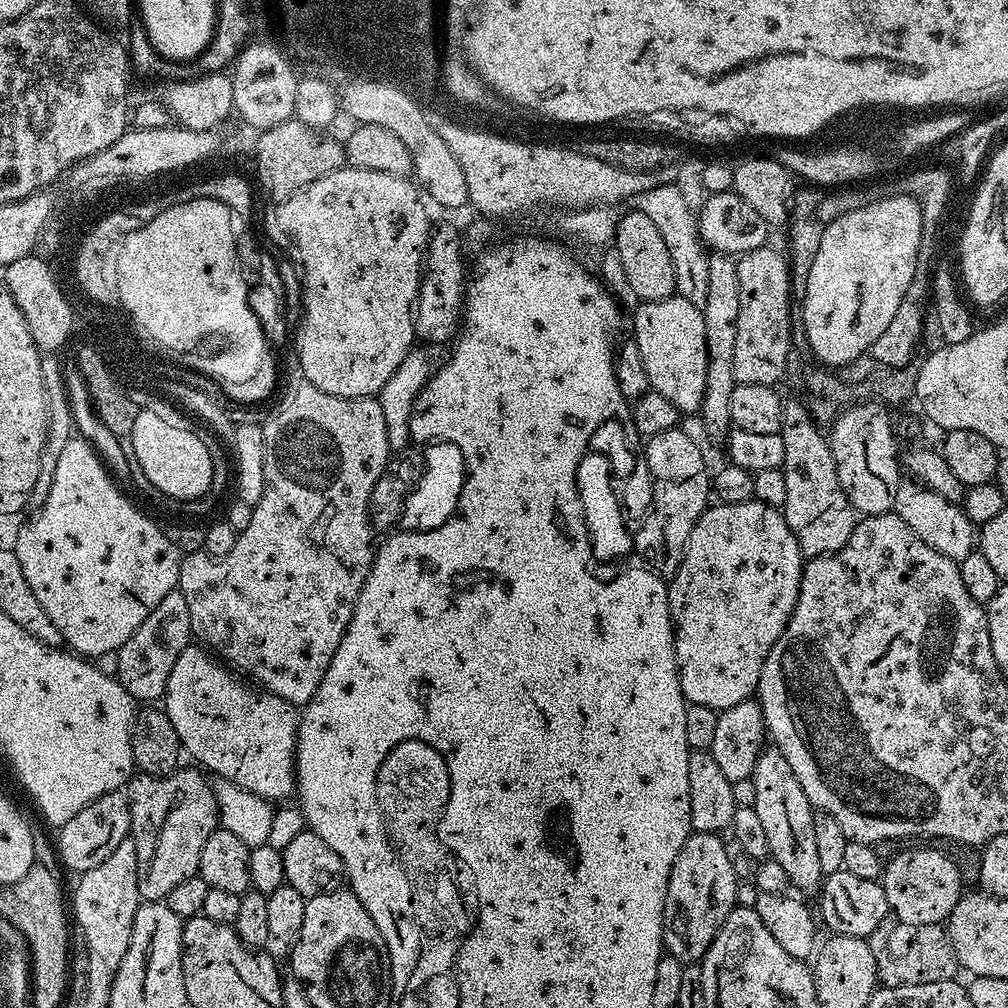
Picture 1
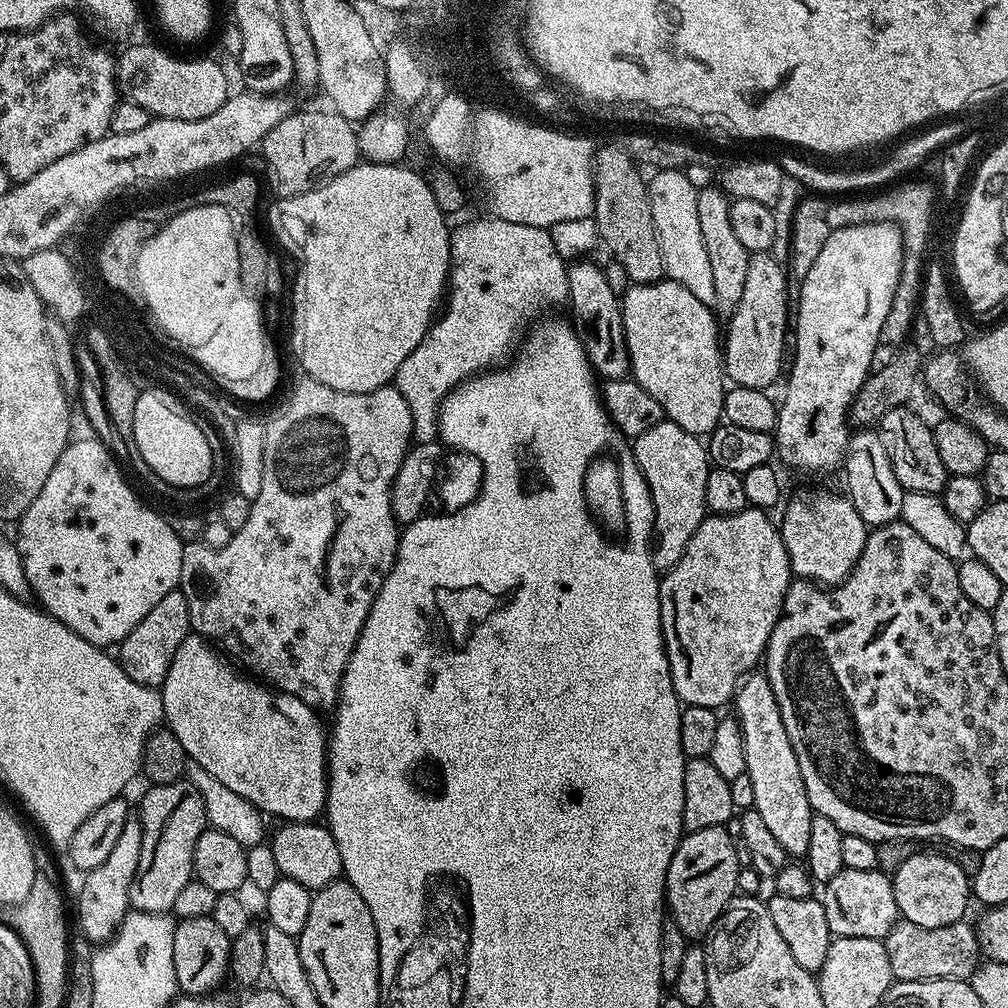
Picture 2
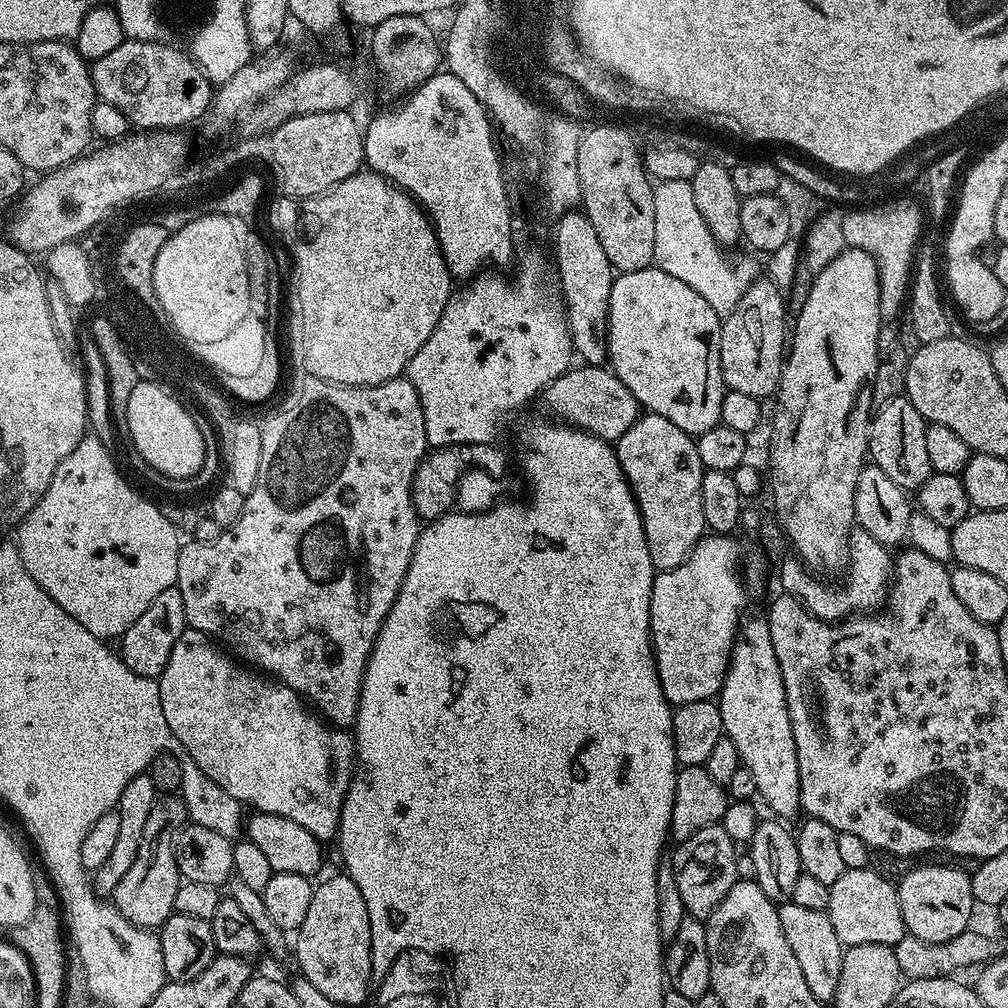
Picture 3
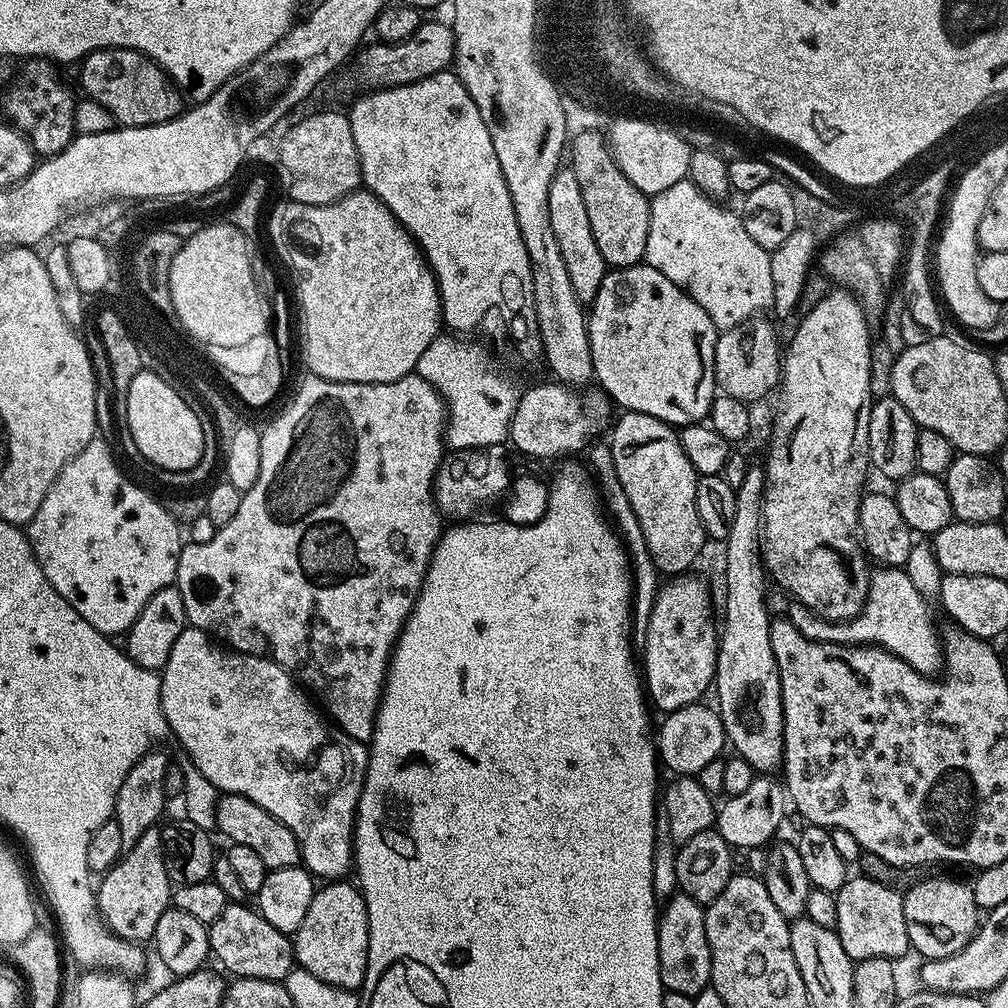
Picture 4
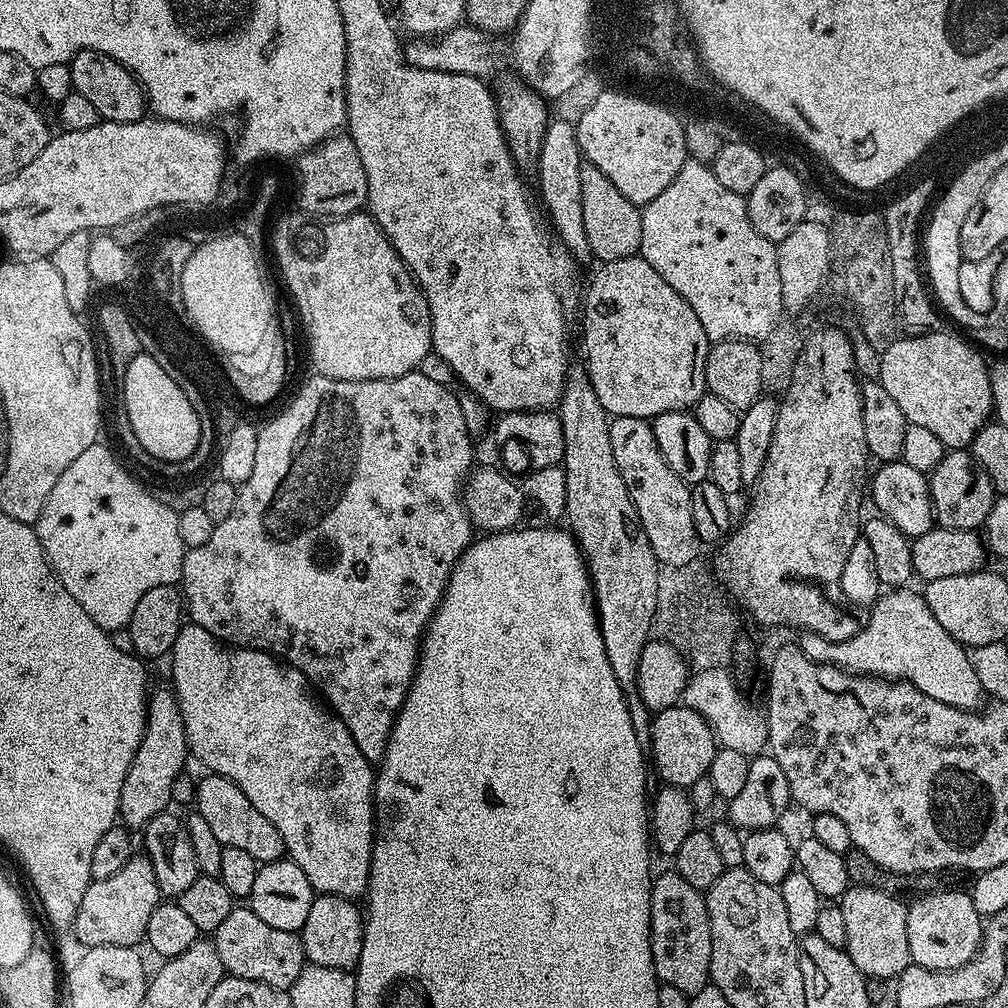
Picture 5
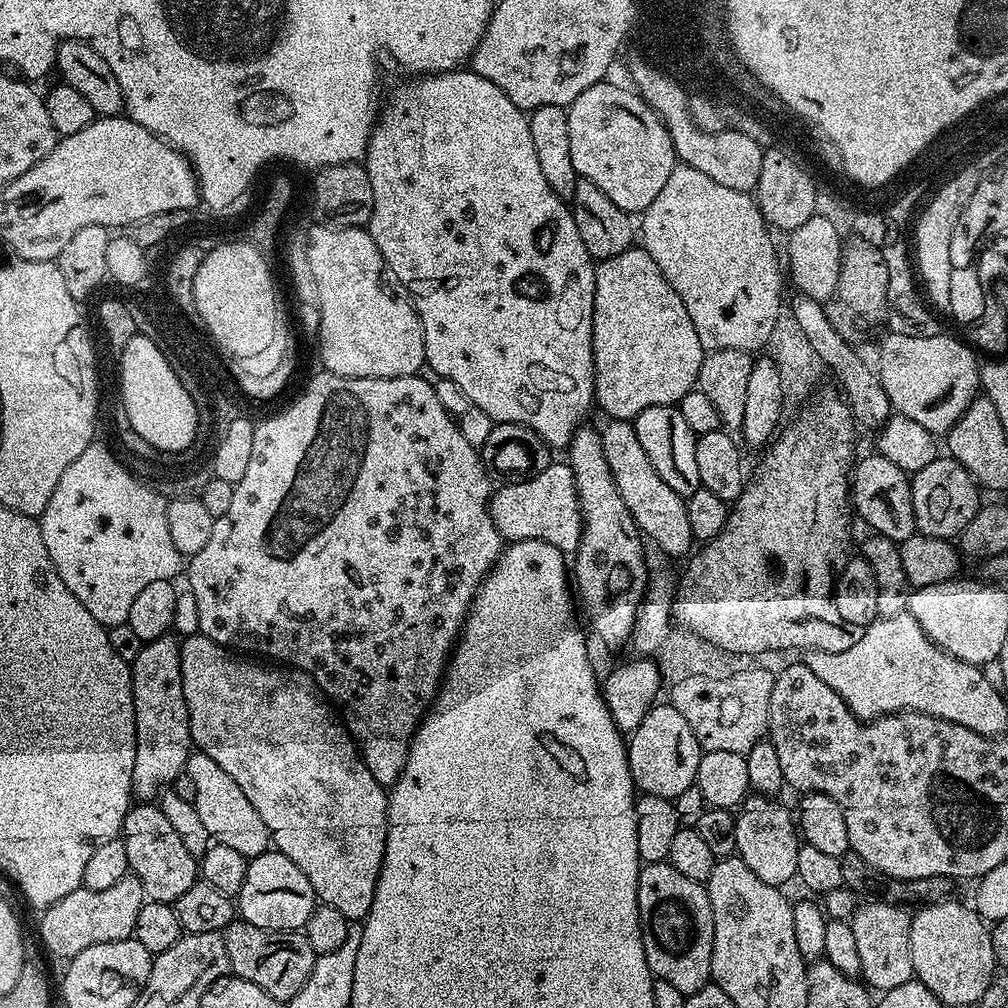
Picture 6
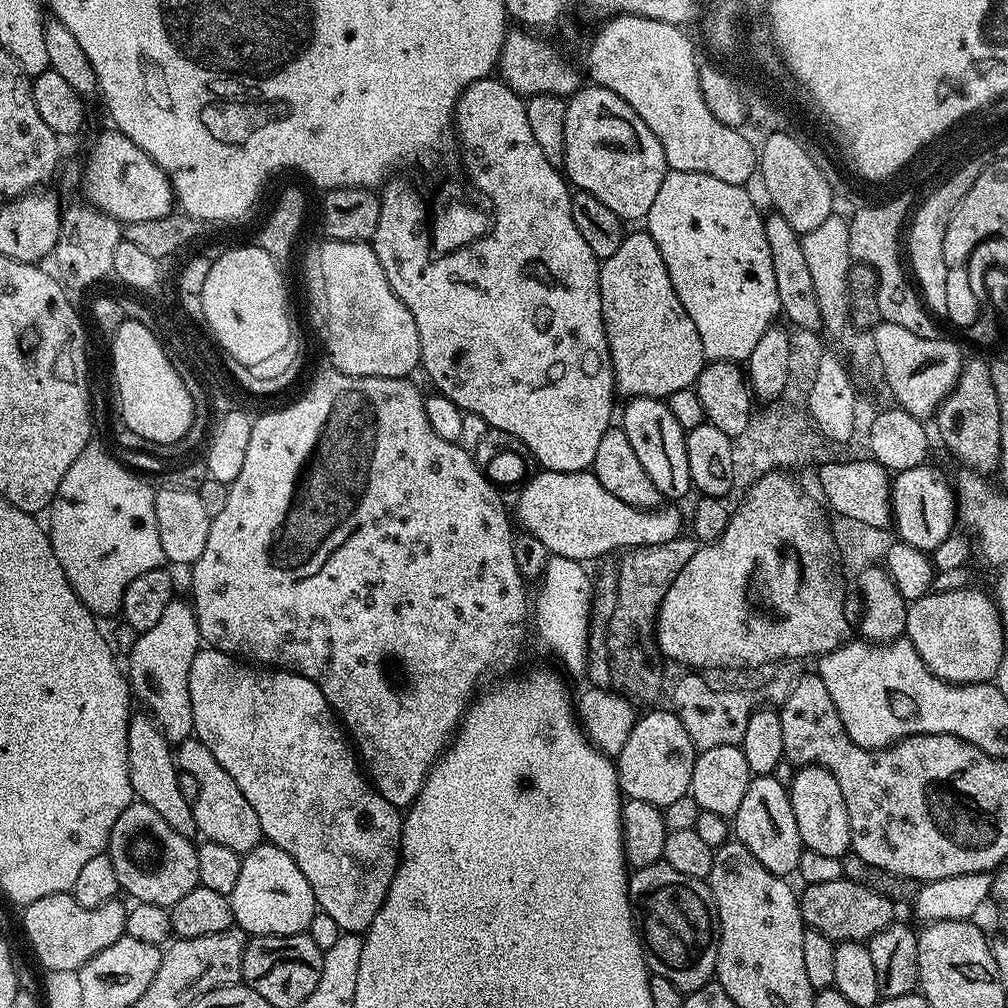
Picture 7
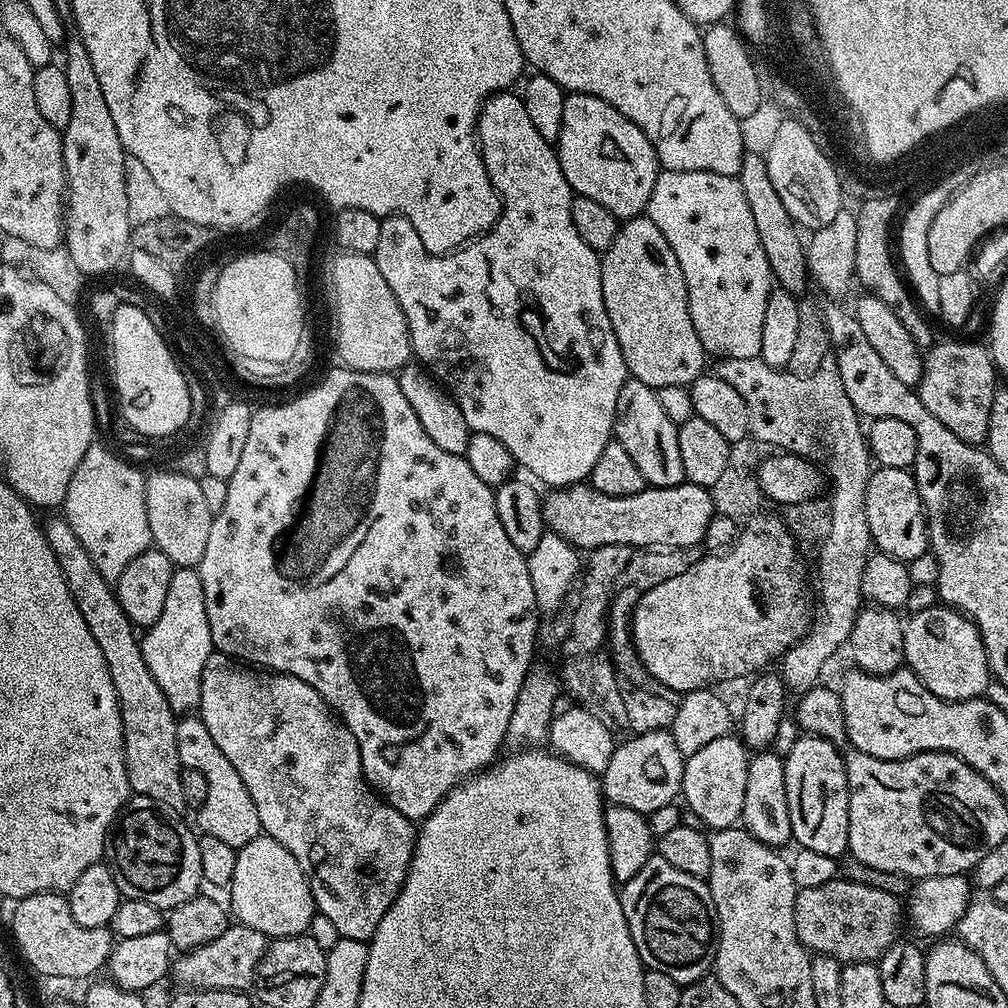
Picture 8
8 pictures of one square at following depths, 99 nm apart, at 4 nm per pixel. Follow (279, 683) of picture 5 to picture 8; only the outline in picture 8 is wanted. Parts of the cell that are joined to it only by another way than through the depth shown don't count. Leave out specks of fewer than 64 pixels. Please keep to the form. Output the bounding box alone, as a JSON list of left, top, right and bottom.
[198,650,418,942]

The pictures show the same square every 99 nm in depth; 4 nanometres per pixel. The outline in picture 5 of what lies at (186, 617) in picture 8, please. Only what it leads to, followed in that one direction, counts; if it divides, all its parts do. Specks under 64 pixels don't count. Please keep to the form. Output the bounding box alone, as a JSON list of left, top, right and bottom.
[119,686,190,830]

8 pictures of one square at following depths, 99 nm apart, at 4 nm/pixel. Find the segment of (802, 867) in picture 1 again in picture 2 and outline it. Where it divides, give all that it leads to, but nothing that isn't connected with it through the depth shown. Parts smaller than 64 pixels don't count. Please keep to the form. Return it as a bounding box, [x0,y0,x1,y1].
[734,675,814,858]

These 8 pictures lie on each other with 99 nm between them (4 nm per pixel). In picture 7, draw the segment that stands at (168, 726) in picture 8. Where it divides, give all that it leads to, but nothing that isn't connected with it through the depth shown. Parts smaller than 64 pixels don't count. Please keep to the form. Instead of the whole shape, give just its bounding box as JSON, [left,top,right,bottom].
[128,711,197,838]

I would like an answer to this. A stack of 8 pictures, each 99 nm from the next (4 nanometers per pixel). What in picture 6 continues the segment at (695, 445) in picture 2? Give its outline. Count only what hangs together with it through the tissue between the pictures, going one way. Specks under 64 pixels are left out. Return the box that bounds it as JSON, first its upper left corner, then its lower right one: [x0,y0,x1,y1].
[600,419,694,557]

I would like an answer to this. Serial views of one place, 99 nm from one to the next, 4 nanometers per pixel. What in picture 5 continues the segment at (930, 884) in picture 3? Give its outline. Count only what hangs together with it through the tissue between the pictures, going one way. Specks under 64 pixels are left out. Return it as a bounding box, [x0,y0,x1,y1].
[906,890,982,972]

